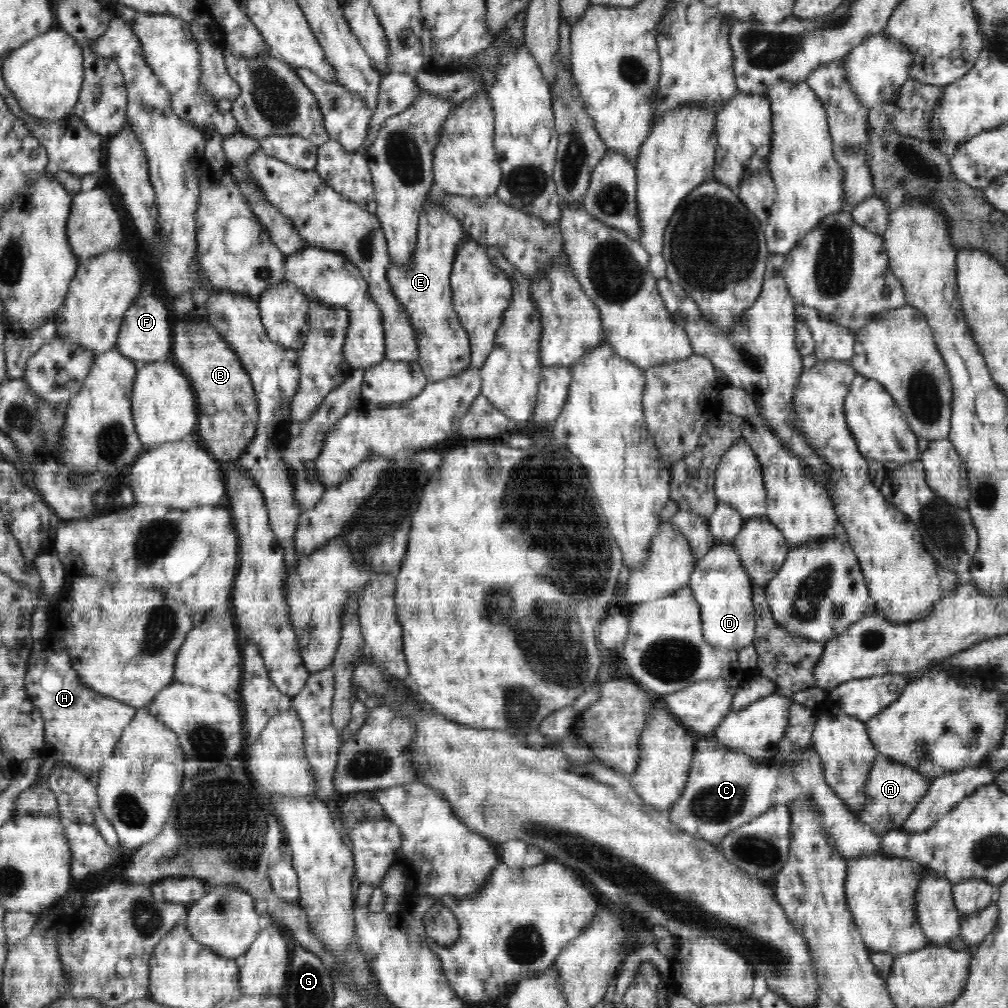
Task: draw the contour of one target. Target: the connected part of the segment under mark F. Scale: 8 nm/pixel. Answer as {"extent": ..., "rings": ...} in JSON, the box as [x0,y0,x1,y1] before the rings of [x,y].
{"extent":[116,295,172,365],"rings":[[[139,295],[126,311],[123,319],[116,344],[122,355],[134,360],[137,365],[164,361],[170,357],[172,350],[170,312],[160,298]]]}

